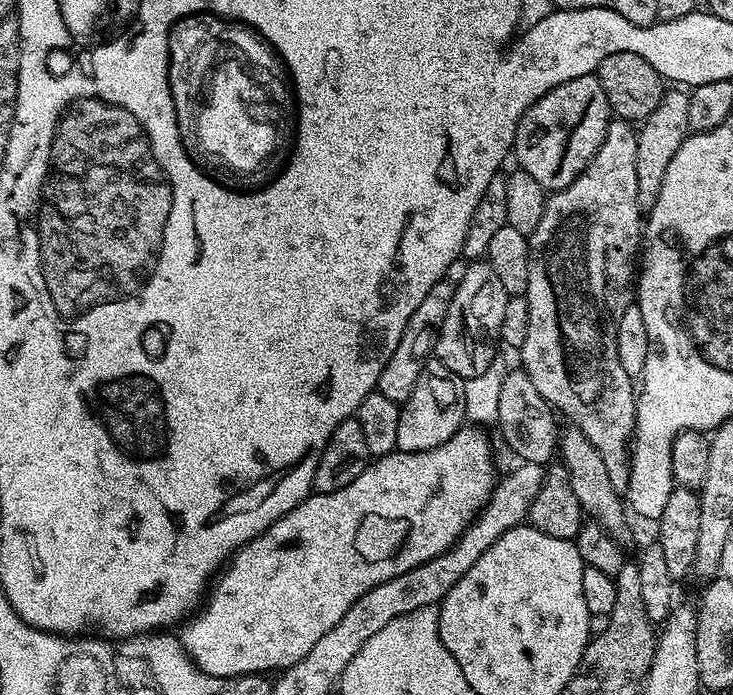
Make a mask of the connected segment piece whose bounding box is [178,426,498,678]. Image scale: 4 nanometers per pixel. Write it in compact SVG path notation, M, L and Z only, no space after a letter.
M462 426L442 446L434 446L434 450L425 452L391 452L389 456L381 456L373 459L350 486L342 486L342 490L333 492L318 492L309 495L294 510L290 510L278 522L274 522L261 536L243 544L236 553L225 563L222 571L215 577L202 607L191 618L183 621L178 632L178 641L181 648L188 653L193 664L203 670L207 676L217 678L239 678L253 674L272 674L277 670L283 670L294 666L294 662L302 662L310 650L314 650L315 644L322 639L322 634L334 630L342 619L342 614L366 594L366 590L374 590L382 582L390 582L390 578L398 578L398 574L406 574L406 570L414 570L422 562L430 562L443 552L449 552L454 542L468 529L469 524L484 510L484 505L492 497L492 491L496 489L498 475L496 476L496 464L492 461L492 448L488 440L483 436L481 429L476 426Z

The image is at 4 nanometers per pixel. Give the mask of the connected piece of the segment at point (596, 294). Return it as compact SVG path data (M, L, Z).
M619 118L613 119L606 130L606 138L602 138L602 146L598 146L598 154L590 158L586 170L570 182L560 192L551 193L548 196L548 204L542 214L542 222L538 222L538 230L534 230L528 242L528 261L530 262L530 282L528 283L527 297L530 306L530 327L526 333L526 342L518 349L522 369L530 376L530 381L534 382L535 389L542 398L552 406L561 417L569 416L571 423L586 438L590 438L590 446L602 454L602 462L606 465L606 474L610 474L610 486L621 494L627 493L628 483L630 482L630 466L632 458L630 455L630 441L636 430L636 398L637 389L632 388L633 377L626 370L622 370L622 362L618 362L618 346L616 345L616 327L618 318L622 318L622 313L627 310L629 304L634 300L634 277L638 272L638 253L642 248L642 209L638 202L638 179L635 163L637 161L638 142L637 129L629 121Z

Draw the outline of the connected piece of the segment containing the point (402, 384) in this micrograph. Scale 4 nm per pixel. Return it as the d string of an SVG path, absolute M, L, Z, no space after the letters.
M451 279L439 280L430 294L422 298L418 310L410 314L410 322L406 322L406 330L402 330L402 342L398 342L398 347L394 349L394 354L390 354L390 362L386 362L386 370L378 378L376 387L390 402L401 406L410 398L414 390L414 385L418 383L418 374L422 374L424 364L433 355L436 346L436 337L440 334L440 327L446 318L446 310L450 310L450 302L454 298L454 284Z

